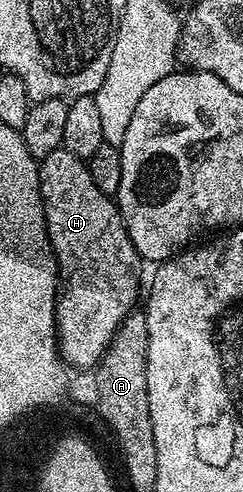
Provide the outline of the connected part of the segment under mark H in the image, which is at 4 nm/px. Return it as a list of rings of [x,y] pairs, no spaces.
[[[62,147],[42,157],[39,190],[47,237],[59,265],[61,284],[55,299],[59,355],[68,366],[90,370],[98,366],[117,327],[136,308],[135,300],[140,300],[141,258],[129,239],[118,204],[93,183],[84,158]]]

